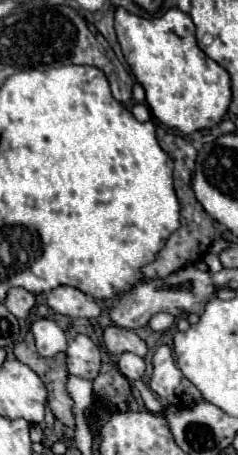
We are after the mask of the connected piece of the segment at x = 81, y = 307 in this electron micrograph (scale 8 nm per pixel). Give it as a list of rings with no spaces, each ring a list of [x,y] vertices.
[[[60,286],[52,290],[46,302],[54,312],[70,318],[96,318],[100,314],[100,308],[96,306],[94,300],[88,300],[86,294],[70,286]]]

